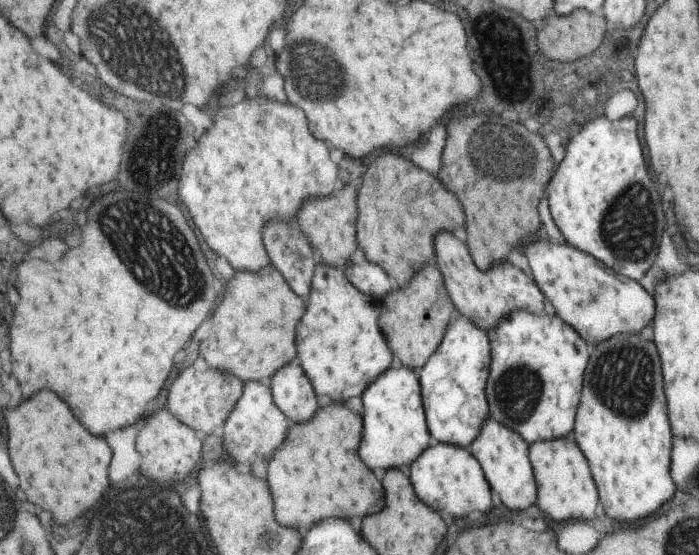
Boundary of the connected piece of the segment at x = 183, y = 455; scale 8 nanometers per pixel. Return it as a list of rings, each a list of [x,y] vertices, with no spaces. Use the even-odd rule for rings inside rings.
[[[167,407],[147,417],[146,427],[140,432],[139,454],[142,456],[141,472],[151,480],[185,480],[199,468],[203,456],[203,436],[179,420]]]

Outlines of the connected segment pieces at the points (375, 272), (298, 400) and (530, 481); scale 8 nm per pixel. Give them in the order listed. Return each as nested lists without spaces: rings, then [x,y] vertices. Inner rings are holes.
[[[365,262],[365,264],[352,263],[345,272],[348,279],[353,284],[357,284],[357,288],[361,288],[361,292],[365,292],[373,298],[381,298],[381,302],[396,288],[391,276],[381,266],[375,266],[371,262]]]
[[[297,362],[285,365],[271,380],[276,405],[293,422],[309,422],[319,410],[311,380]]]
[[[489,418],[480,435],[468,448],[482,464],[485,476],[492,489],[500,496],[500,501],[507,510],[523,510],[536,502],[536,481],[531,476],[531,461],[528,459],[529,444],[499,421]]]

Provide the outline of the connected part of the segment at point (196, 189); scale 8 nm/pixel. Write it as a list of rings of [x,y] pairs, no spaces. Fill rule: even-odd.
[[[266,97],[242,98],[236,104],[218,108],[217,124],[205,134],[195,152],[189,152],[185,158],[179,198],[191,212],[191,218],[207,244],[219,256],[229,258],[237,271],[261,273],[272,264],[264,243],[264,230],[269,222],[289,223],[291,218],[297,218],[309,199],[322,199],[337,192],[339,165],[333,162],[330,149],[327,142],[313,134],[302,108],[289,101],[288,104],[279,104]],[[261,118],[267,118],[269,124],[261,124]]]

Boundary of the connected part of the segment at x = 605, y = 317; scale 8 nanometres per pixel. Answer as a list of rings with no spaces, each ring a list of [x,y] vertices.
[[[539,242],[539,244],[529,244],[524,248],[524,253],[530,268],[531,279],[539,286],[544,297],[552,304],[555,315],[560,317],[565,324],[568,324],[577,334],[589,344],[603,342],[613,335],[635,334],[643,332],[649,328],[653,318],[653,298],[641,288],[639,283],[633,282],[630,278],[613,272],[607,265],[598,261],[595,257],[581,252],[567,244],[549,244],[549,242]]]

